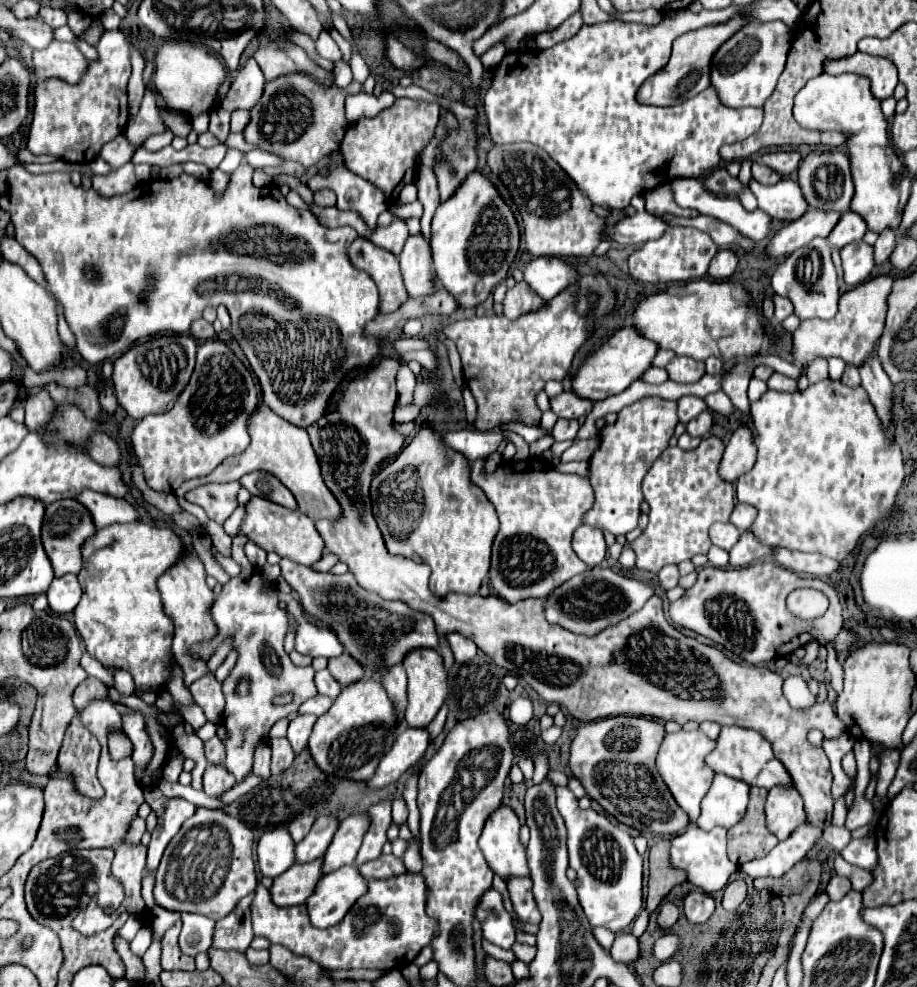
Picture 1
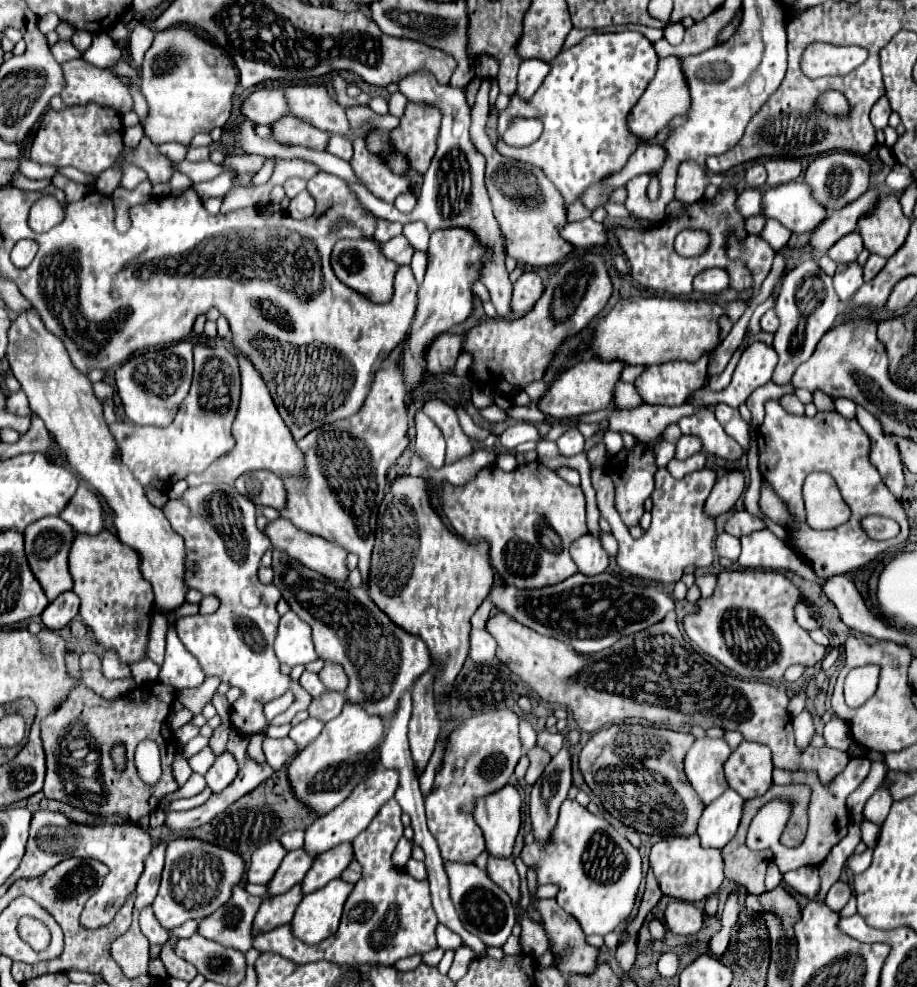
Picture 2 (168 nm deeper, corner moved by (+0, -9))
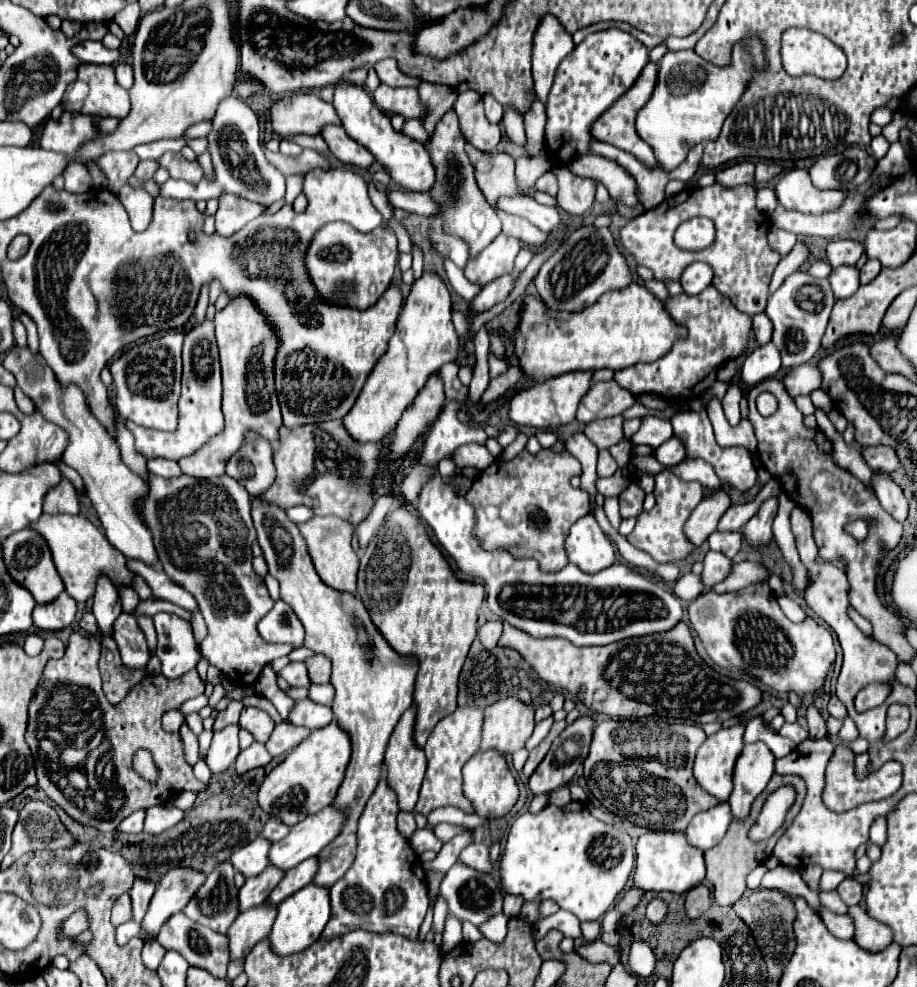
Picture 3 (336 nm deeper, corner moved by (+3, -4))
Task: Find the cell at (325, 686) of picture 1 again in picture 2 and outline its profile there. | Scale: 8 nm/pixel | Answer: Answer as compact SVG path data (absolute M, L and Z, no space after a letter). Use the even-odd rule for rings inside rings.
M304 671L304 673L302 673L300 683L302 683L302 687L304 687L312 697L320 697L320 695L326 691L324 683L320 681L320 677L318 677L316 673L310 673L310 671Z

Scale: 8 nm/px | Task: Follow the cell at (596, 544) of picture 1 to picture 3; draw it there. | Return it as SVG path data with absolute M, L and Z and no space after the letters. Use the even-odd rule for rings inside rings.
M591 514L579 518L571 526L565 538L565 552L569 562L575 562L589 574L597 574L615 562L615 546Z

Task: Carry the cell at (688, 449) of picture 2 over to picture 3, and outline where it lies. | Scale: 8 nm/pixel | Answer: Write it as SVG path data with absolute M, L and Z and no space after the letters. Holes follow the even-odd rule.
M673 436L669 442L665 442L663 446L659 446L655 450L655 458L663 468L671 468L671 466L677 466L679 462L685 460L685 448L681 446L681 440L677 440Z

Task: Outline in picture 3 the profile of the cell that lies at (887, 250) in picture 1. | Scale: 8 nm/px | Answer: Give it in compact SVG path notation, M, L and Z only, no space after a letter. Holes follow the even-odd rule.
M867 260L865 262L865 266L861 268L861 284L869 284L879 272L881 272L881 262L877 262L877 260Z

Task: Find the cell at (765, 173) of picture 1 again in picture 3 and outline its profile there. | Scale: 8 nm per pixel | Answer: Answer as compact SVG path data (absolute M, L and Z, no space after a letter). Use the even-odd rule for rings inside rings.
M737 162L729 168L715 172L715 182L723 184L725 188L735 188L741 184L753 184L755 182L753 170L755 170L755 166L751 162Z

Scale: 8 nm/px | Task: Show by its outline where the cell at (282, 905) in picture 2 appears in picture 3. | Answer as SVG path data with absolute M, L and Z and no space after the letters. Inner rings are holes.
M257 906L253 910L247 910L245 914L239 914L233 926L227 930L229 938L229 952L231 960L245 958L245 954L263 938L269 936L271 926L275 922L275 910L271 906Z

